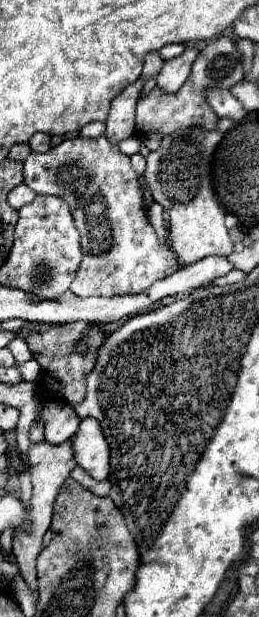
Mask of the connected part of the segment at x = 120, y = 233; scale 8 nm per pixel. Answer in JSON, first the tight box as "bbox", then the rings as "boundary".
{"bbox":[25,137,175,297],"boundary":[[[107,137],[97,139],[67,139],[47,153],[31,153],[25,159],[25,185],[37,195],[57,195],[69,203],[75,227],[81,233],[83,261],[77,269],[77,277],[71,283],[71,291],[77,297],[115,297],[115,295],[137,295],[151,287],[157,279],[165,277],[167,263],[175,261],[173,253],[159,241],[155,229],[151,227],[145,207],[141,177],[133,171],[129,155],[121,153],[115,143]]]}

